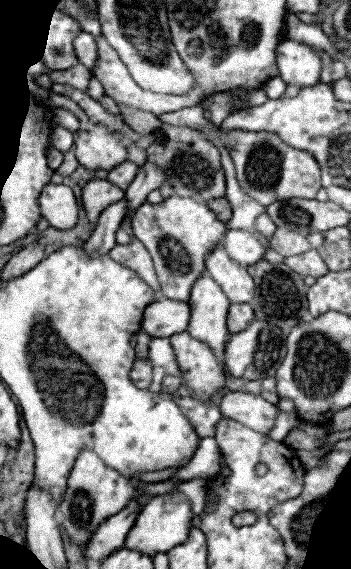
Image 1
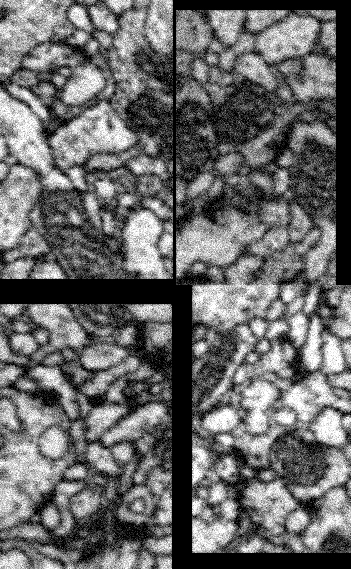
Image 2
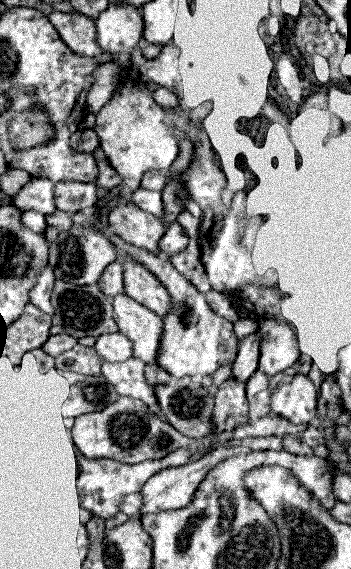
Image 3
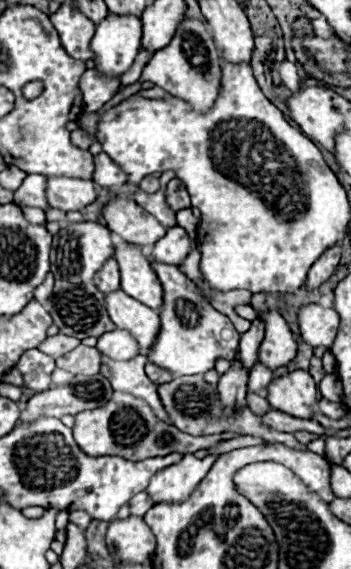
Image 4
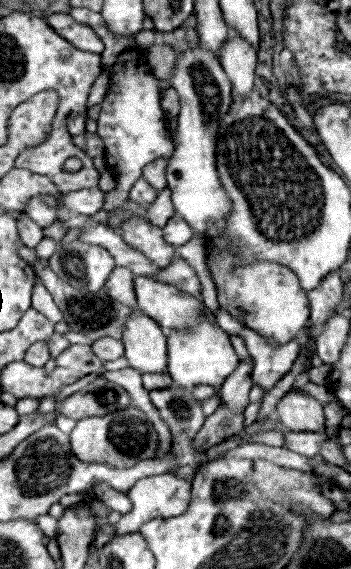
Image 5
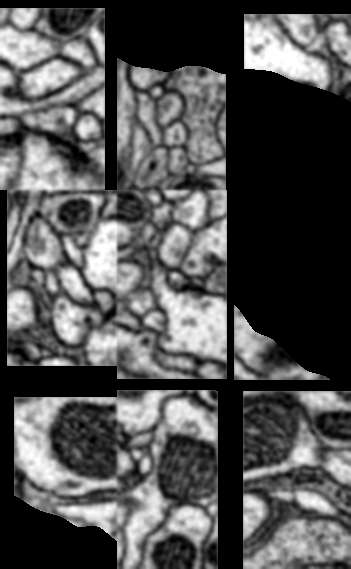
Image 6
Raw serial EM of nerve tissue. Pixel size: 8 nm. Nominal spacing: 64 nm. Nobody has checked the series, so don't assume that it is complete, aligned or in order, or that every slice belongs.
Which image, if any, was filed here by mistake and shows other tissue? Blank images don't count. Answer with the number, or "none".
2

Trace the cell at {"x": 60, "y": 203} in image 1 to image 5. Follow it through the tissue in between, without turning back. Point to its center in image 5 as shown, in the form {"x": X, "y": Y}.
{"x": 333, "y": 335}

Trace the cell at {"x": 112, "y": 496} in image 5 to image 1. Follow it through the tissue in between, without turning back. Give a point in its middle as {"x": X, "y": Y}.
{"x": 273, "y": 87}

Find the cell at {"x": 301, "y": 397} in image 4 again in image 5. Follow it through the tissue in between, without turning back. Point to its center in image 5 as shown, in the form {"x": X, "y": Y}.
{"x": 297, "y": 412}

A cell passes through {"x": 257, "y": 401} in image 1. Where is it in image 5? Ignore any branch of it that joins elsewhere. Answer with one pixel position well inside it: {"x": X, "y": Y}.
{"x": 88, "y": 202}

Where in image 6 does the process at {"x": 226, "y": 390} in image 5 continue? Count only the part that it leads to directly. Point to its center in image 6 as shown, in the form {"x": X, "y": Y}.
{"x": 75, "y": 288}

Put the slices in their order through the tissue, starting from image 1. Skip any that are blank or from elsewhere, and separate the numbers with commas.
1, 4, 3, 6, 5

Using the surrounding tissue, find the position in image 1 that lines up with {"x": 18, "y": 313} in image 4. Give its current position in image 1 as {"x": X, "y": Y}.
{"x": 334, "y": 309}

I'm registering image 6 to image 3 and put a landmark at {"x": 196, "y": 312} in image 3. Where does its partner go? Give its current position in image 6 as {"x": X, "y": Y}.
{"x": 12, "y": 106}

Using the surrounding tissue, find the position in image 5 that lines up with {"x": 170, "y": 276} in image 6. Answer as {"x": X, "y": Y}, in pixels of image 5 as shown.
{"x": 107, "y": 186}

